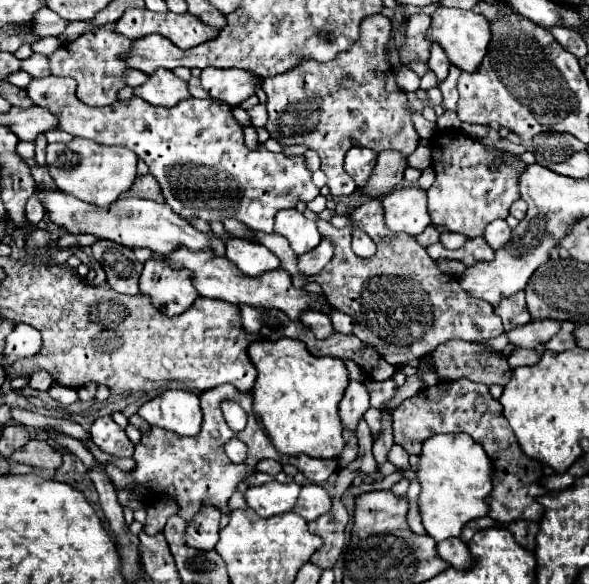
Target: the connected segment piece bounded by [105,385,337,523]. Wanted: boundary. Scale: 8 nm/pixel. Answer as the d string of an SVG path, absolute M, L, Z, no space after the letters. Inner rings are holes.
M219 385L219 387L207 389L207 391L201 393L201 411L203 411L203 427L201 427L199 435L181 437L181 435L175 435L173 431L165 431L165 429L159 429L159 427L149 427L147 431L143 431L141 441L135 445L135 451L133 451L135 469L133 471L121 471L113 463L107 463L105 471L111 479L111 483L115 485L115 489L125 489L133 495L145 497L145 501L157 501L159 497L175 497L175 503L179 507L177 515L183 517L189 523L193 519L193 515L197 515L199 509L205 507L205 505L213 505L223 515L229 515L231 513L229 505L227 505L229 497L237 491L237 485L241 481L245 481L249 475L253 475L257 471L257 463L261 459L275 459L281 465L293 463L293 465L299 467L299 471L303 471L303 475L311 483L325 481L327 477L331 477L333 471L337 471L337 463L333 459L329 459L329 461L327 459L311 459L307 455L299 455L295 459L295 457L279 453L271 445L271 441L267 445L269 437L265 435L255 411L253 411L253 395L251 393L237 391L231 385ZM223 401L235 401L245 409L247 427L243 431L235 433L235 431L229 429L229 425L227 425L227 421L223 419L223 413L221 413L221 403ZM231 437L243 439L245 445L249 447L249 455L247 455L245 463L235 465L227 457L223 445Z

